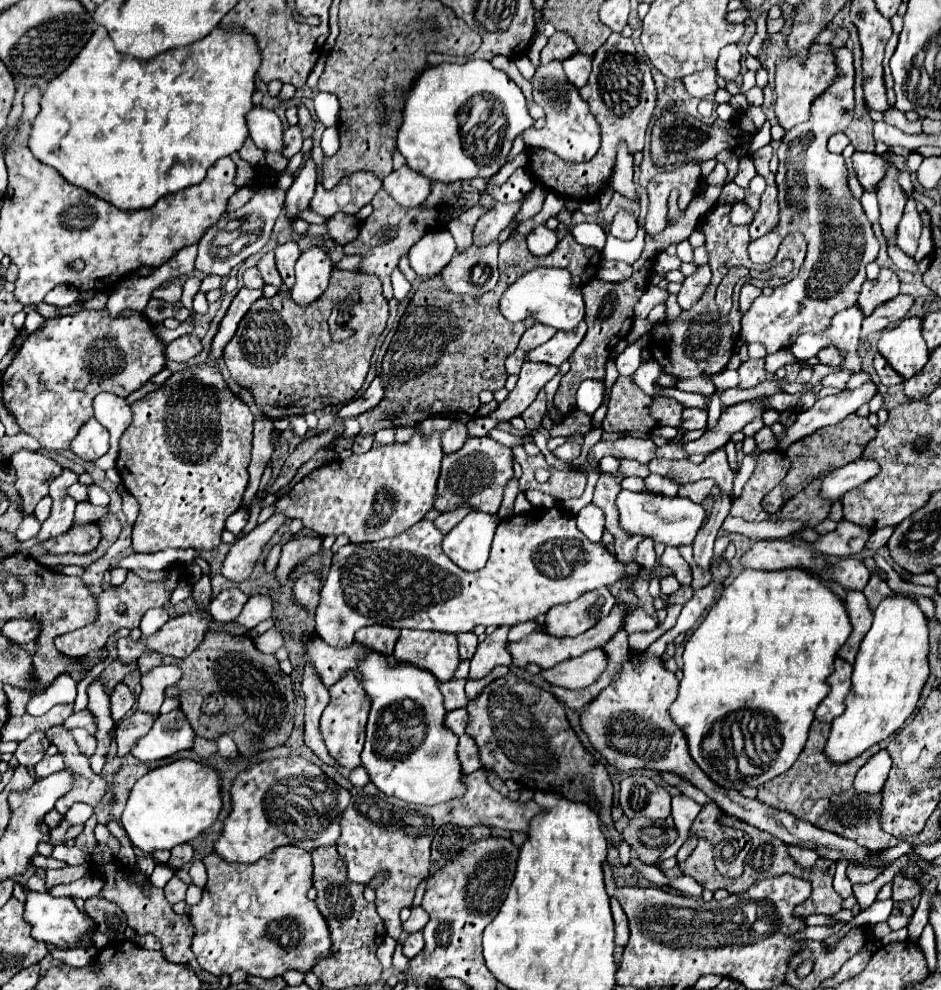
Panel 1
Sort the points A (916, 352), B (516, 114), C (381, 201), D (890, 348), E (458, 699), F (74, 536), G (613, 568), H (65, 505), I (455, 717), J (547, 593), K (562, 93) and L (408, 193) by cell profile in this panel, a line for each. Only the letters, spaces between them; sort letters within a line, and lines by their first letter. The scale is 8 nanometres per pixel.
A D
B
C
E
F
G J
H
I
K
L

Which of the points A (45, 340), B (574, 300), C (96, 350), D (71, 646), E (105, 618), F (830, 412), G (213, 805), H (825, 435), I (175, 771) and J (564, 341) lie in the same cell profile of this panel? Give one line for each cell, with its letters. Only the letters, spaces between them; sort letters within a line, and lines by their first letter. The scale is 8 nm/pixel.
A C
B
D E
F
G I
H
J

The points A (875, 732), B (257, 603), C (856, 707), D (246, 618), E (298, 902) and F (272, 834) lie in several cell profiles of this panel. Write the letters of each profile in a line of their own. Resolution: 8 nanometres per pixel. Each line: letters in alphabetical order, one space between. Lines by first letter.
A C
B D
E
F

